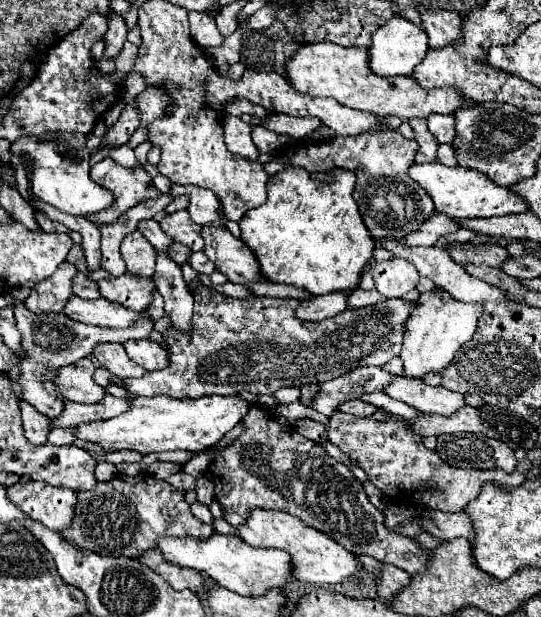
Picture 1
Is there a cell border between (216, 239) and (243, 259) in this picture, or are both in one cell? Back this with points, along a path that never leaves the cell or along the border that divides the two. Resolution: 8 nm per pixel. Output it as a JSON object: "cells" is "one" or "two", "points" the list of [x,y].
{"cells":"one","points":[[226,251]]}

